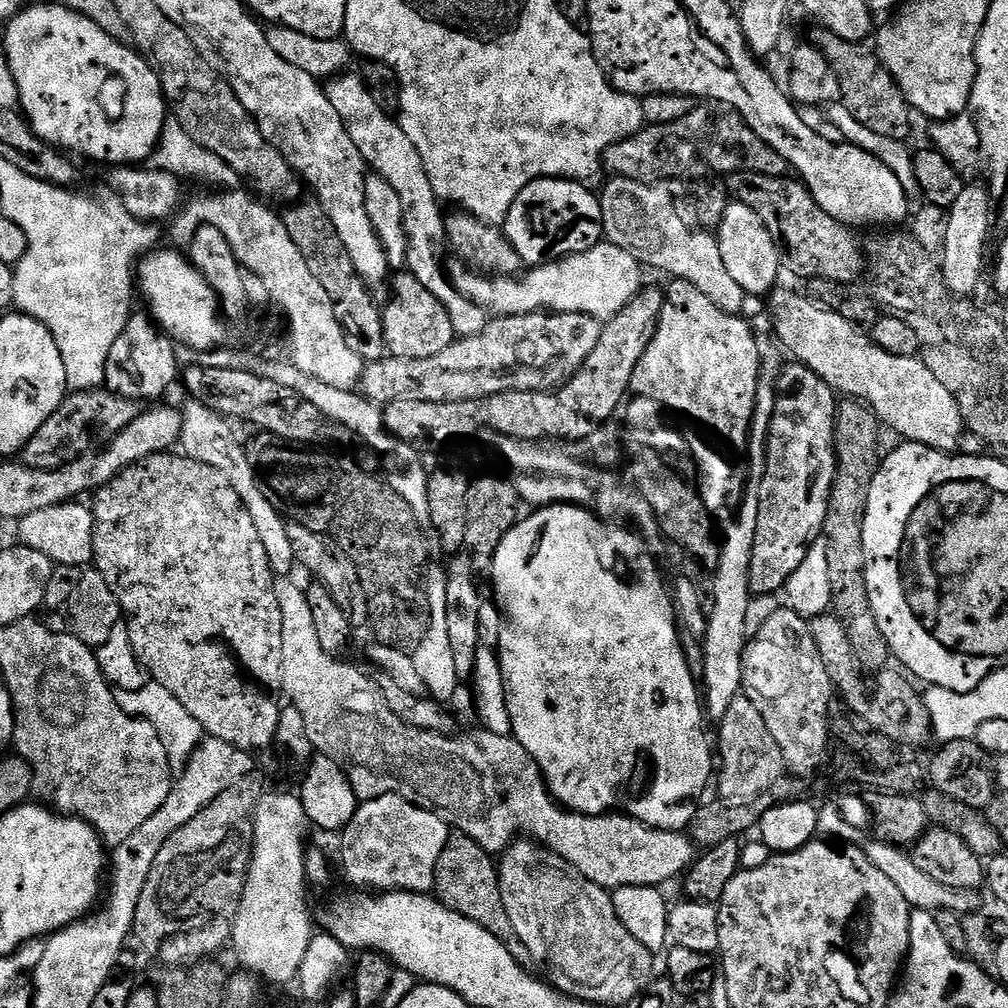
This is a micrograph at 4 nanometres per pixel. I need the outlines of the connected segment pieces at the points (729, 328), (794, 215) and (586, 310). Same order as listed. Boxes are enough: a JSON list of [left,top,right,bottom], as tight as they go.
[[631,279,762,514],[726,172,866,284],[450,242,642,322]]

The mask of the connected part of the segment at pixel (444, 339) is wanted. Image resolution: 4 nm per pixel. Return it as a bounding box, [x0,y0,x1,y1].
[382,270,457,358]

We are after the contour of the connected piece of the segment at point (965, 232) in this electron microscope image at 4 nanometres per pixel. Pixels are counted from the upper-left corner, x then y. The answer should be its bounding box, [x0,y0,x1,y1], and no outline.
[939,183,994,298]

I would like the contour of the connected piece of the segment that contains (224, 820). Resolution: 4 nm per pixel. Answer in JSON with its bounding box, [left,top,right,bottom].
[134,791,260,966]

